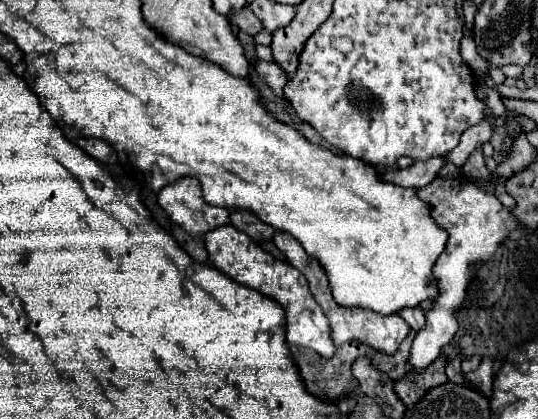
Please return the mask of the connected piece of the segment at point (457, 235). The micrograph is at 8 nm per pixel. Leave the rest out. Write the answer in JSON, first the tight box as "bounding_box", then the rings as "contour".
{"bounding_box":[409,177,519,371],"contour":[[[437,177],[429,185],[419,189],[419,197],[427,203],[431,203],[433,219],[447,229],[449,241],[445,251],[441,253],[437,265],[435,265],[435,277],[439,281],[439,297],[433,301],[433,309],[427,313],[425,327],[417,333],[411,345],[409,353],[409,365],[413,371],[421,371],[429,367],[439,355],[445,345],[451,343],[455,337],[459,325],[455,319],[455,313],[461,309],[461,303],[465,299],[465,289],[473,275],[473,265],[481,269],[481,265],[495,253],[497,245],[513,233],[513,229],[519,229],[517,217],[501,205],[501,201],[489,193],[483,191],[477,185],[461,185],[459,179],[451,177]]]}

